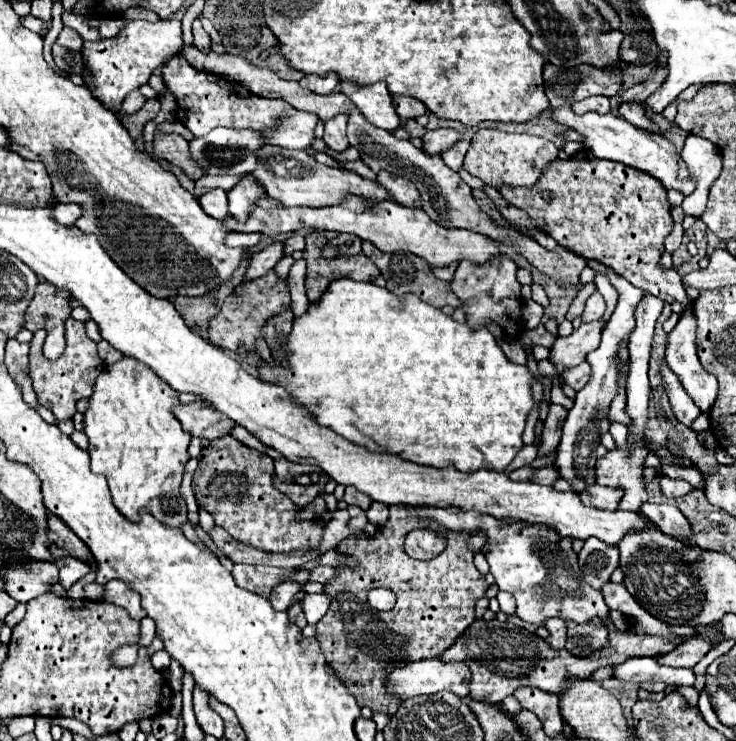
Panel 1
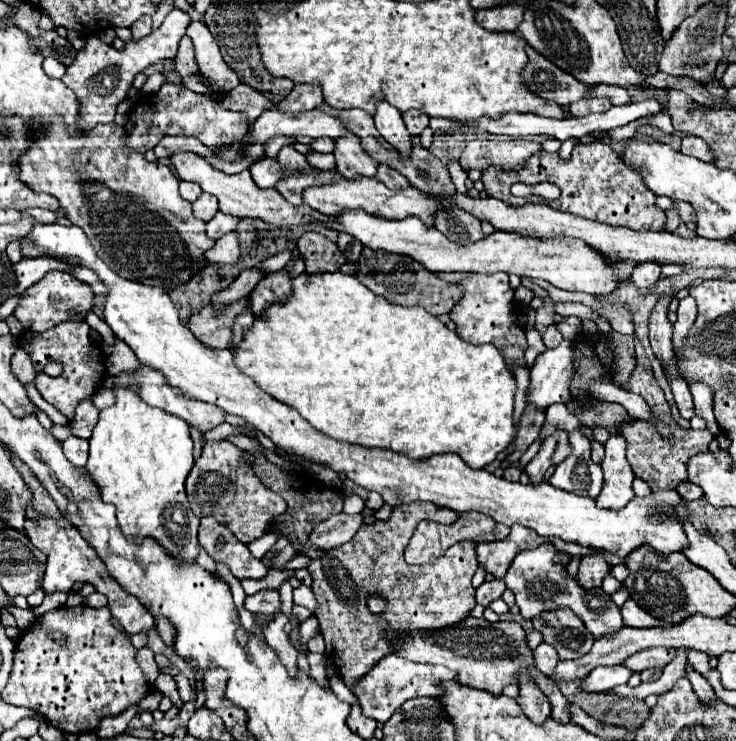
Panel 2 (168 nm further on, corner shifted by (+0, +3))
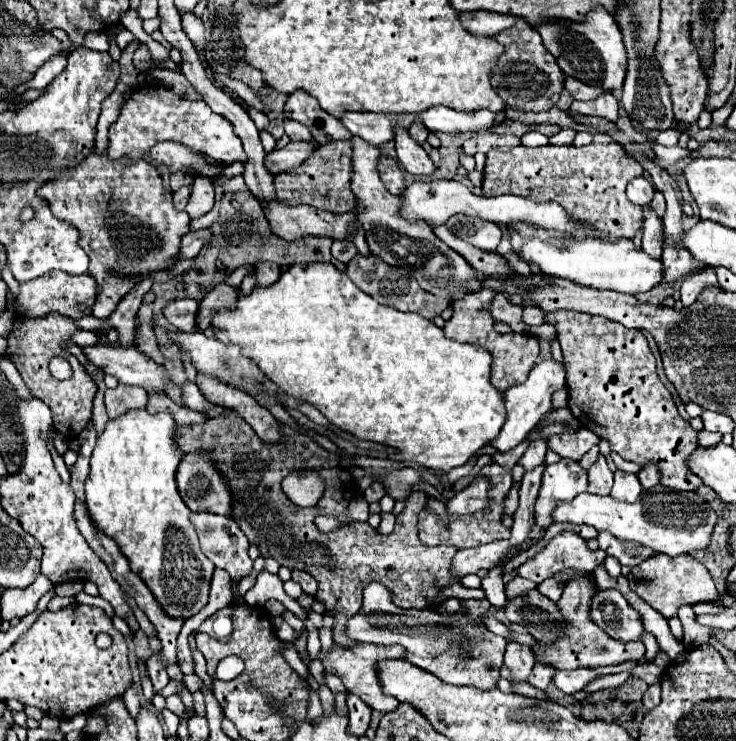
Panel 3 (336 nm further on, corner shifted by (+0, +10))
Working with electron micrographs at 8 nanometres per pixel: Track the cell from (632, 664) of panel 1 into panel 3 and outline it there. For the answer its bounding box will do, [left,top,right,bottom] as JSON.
[554,668,602,694]

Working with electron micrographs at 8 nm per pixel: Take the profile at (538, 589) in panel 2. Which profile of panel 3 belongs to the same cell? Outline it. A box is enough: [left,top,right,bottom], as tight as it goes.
[590,590,644,642]

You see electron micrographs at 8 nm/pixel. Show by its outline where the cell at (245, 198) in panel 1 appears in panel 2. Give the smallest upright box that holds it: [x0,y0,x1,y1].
[250,157,284,187]

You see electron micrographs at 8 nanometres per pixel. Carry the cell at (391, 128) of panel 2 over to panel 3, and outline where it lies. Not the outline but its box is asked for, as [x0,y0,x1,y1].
[394,128,434,176]

